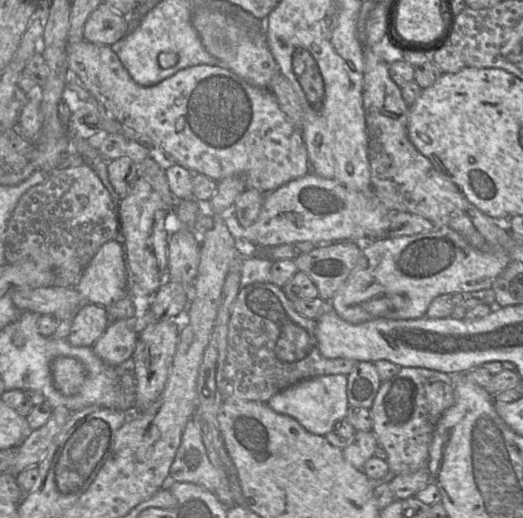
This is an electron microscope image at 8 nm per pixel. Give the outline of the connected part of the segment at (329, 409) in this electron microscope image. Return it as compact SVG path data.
M347 375L317 376L280 391L272 396L267 404L275 412L294 418L308 432L325 436L334 428L336 423L346 418L349 408L347 384Z

